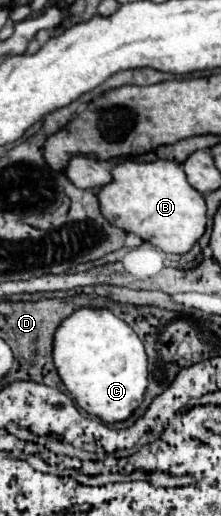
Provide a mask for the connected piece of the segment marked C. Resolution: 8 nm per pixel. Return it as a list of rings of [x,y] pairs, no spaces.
[[[80,308],[54,334],[54,364],[76,404],[112,424],[128,420],[148,388],[148,356],[138,334],[106,308]]]

